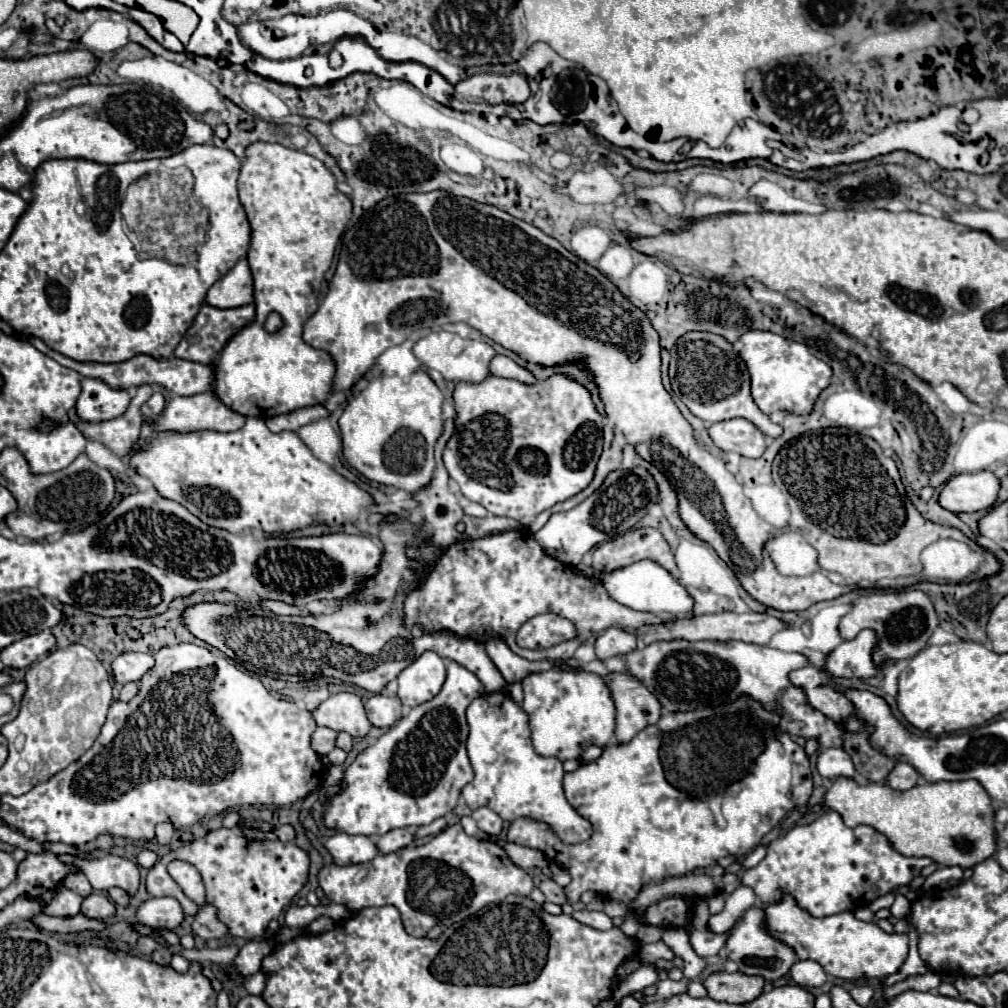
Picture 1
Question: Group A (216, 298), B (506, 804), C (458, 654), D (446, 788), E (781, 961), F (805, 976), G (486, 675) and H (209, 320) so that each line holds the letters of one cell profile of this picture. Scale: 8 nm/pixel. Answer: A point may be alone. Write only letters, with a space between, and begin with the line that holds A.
A
B
C G
D
E
F
H

